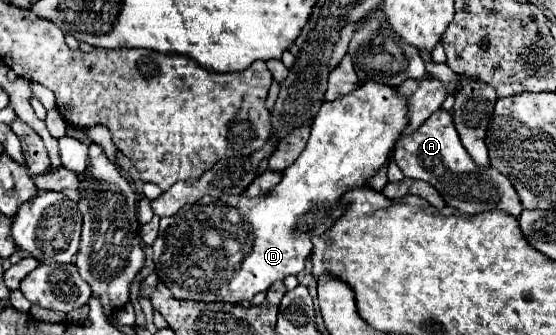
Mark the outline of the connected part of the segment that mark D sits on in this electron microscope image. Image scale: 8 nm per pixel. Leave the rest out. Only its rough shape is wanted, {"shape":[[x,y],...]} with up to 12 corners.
{"shape":[[405,98],[325,102],[259,198],[161,220],[159,280],[237,304],[297,276],[347,190],[387,162]]}

